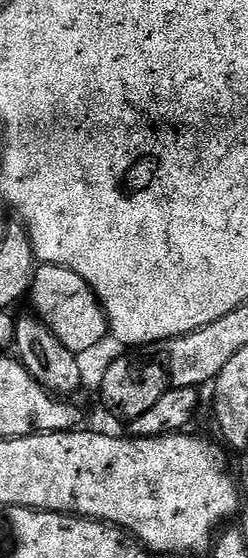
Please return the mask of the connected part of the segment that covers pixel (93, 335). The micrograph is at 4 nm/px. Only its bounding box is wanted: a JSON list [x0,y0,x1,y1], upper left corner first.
[30,264,108,352]

